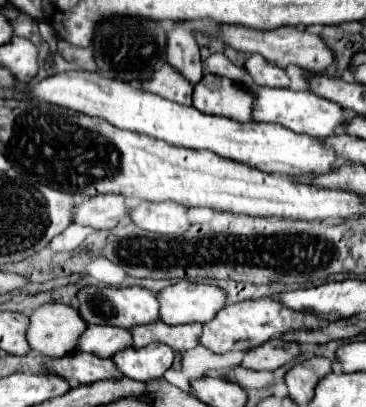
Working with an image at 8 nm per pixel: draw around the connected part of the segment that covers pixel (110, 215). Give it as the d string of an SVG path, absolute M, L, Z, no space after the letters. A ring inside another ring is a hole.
M102 194L96 198L88 198L74 206L72 222L80 226L90 226L94 230L110 230L124 218L128 212L128 204L122 196Z

